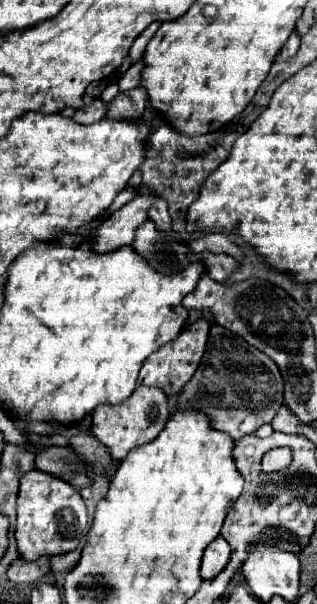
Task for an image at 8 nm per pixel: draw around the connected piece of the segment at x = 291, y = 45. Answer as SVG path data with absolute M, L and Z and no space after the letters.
M294 32L294 34L290 34L290 38L286 40L284 48L280 50L280 58L292 58L292 56L296 54L298 46L300 46L300 38L298 38L298 34Z

